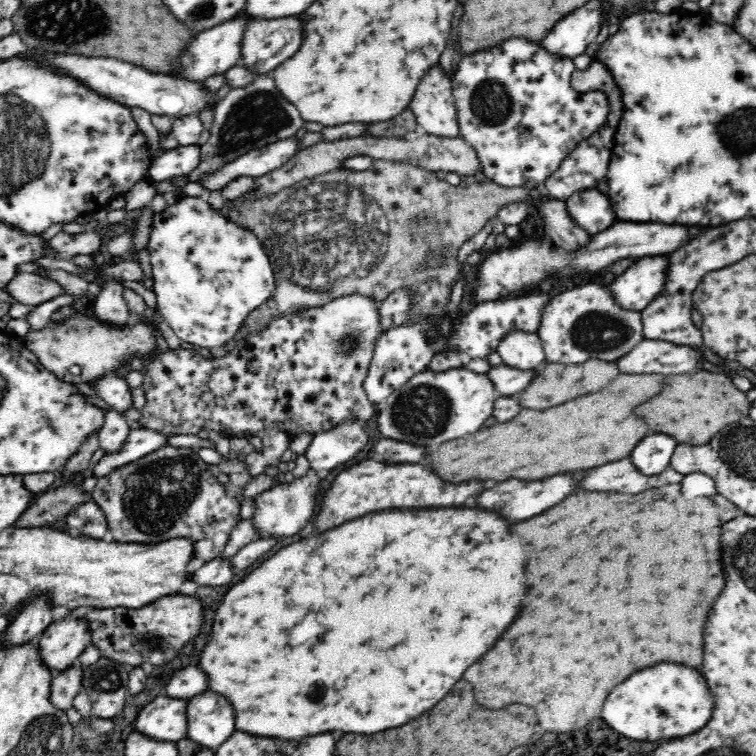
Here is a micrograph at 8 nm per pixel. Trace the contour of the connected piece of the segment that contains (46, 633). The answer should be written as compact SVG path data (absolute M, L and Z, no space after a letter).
M68 612L63 619L45 628L39 641L39 654L47 666L62 671L72 666L90 644L93 642L89 622Z

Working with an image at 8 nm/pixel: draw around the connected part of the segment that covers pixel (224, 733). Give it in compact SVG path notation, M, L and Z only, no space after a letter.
M204 692L188 702L187 739L206 748L218 748L234 732L234 708L226 696Z

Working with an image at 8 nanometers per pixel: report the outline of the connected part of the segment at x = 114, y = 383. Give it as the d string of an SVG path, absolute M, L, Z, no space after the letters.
M106 375L100 377L93 388L98 393L98 396L110 404L111 408L124 414L130 408L133 408L132 403L132 388L126 381L116 375Z

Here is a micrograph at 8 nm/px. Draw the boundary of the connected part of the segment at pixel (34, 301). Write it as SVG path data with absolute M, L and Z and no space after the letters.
M18 272L7 284L7 291L16 301L34 307L68 294L57 281L29 272Z

